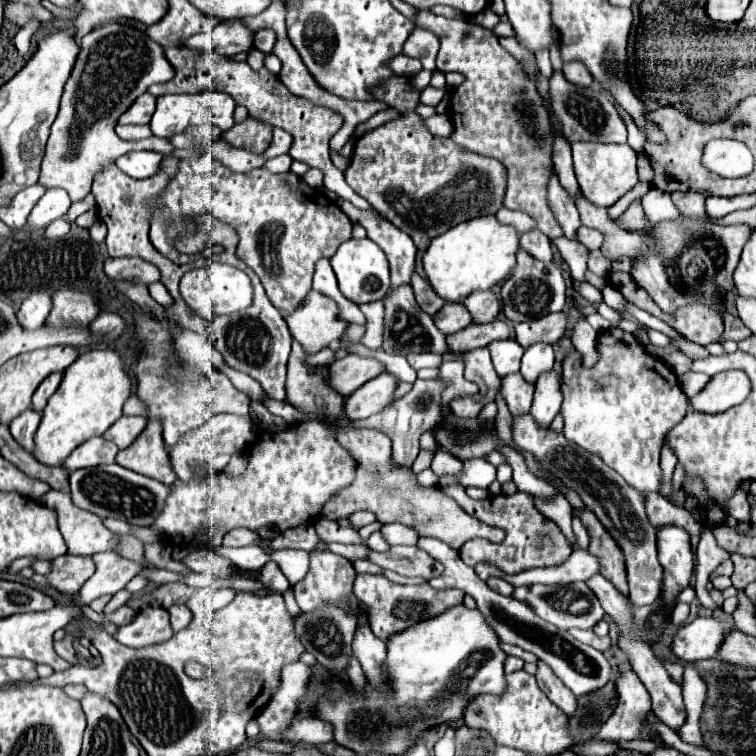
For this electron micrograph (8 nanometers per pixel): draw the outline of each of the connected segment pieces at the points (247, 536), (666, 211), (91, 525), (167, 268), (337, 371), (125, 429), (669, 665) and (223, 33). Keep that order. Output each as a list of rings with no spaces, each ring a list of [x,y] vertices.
[[[238,527],[232,529],[226,537],[224,537],[224,545],[228,547],[244,547],[244,545],[252,545],[258,539],[258,535],[246,527]]]
[[[650,189],[644,197],[642,197],[642,205],[644,211],[648,215],[648,219],[652,223],[662,223],[662,221],[674,221],[678,213],[676,205],[670,199],[670,193],[660,191],[660,189]]]
[[[50,489],[50,493],[46,493],[46,497],[38,501],[50,505],[56,511],[60,533],[64,535],[64,541],[72,555],[96,555],[100,551],[116,551],[118,535],[106,529],[96,515],[76,507],[70,493]]]
[[[164,157],[160,163],[160,173],[156,173],[154,177],[148,179],[132,179],[126,177],[124,173],[120,173],[120,169],[112,163],[108,165],[102,173],[98,173],[98,177],[94,179],[92,185],[92,195],[96,199],[96,207],[98,207],[98,217],[106,223],[108,227],[108,235],[106,235],[106,245],[108,245],[108,255],[110,257],[140,257],[152,265],[156,265],[162,273],[160,283],[168,289],[168,293],[174,297],[174,305],[168,309],[168,315],[180,323],[182,327],[188,327],[192,331],[204,333],[206,335],[206,327],[202,327],[202,317],[194,315],[194,311],[184,303],[180,291],[178,291],[178,283],[182,279],[182,275],[190,269],[194,269],[198,263],[188,263],[188,265],[176,265],[170,259],[162,257],[154,245],[148,239],[148,229],[150,229],[150,219],[156,213],[154,205],[150,203],[150,199],[158,199],[160,193],[166,189],[166,185],[170,183],[170,177],[174,177],[178,173],[178,163],[180,159],[176,157]]]
[[[348,355],[330,365],[330,385],[344,397],[352,395],[362,383],[384,373],[386,367],[374,357]]]
[[[124,415],[102,437],[108,439],[108,441],[114,441],[118,445],[118,449],[124,449],[142,433],[144,427],[146,427],[146,419],[144,417]]]
[[[662,659],[662,665],[666,667],[666,671],[668,671],[668,675],[678,683],[678,685],[682,685],[682,673],[684,673],[684,667],[680,665],[680,663],[672,663],[672,661],[666,661],[666,659]]]
[[[240,21],[220,23],[212,29],[212,45],[218,55],[234,57],[252,47],[252,31],[248,31]]]

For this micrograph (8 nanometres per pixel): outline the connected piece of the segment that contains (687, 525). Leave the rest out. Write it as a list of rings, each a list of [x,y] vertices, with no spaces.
[[[646,493],[646,509],[648,509],[650,523],[654,527],[664,525],[664,523],[676,523],[676,525],[684,527],[690,535],[698,535],[700,533],[700,525],[694,521],[692,513],[686,511],[684,507],[672,505],[660,493]]]

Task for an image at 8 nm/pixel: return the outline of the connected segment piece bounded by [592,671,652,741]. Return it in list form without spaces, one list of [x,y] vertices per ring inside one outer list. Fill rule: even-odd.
[[[626,671],[620,677],[616,677],[616,707],[610,715],[610,719],[602,725],[602,729],[592,737],[596,741],[628,741],[628,739],[636,739],[640,729],[646,725],[650,727],[650,723],[646,721],[646,713],[650,711],[650,693],[646,691],[644,683],[640,681],[640,677],[634,671]]]

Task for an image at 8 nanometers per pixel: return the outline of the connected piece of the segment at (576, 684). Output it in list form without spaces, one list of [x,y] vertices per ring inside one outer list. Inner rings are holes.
[[[422,537],[418,541],[418,547],[424,549],[426,553],[430,553],[434,559],[438,559],[444,565],[444,579],[452,581],[452,585],[456,585],[456,589],[462,589],[464,593],[472,595],[480,613],[486,617],[486,621],[490,621],[490,625],[494,627],[494,631],[498,633],[500,641],[510,643],[510,645],[518,645],[524,651],[534,653],[540,661],[544,661],[554,675],[576,695],[590,695],[598,689],[602,689],[612,675],[612,667],[608,663],[608,659],[596,651],[590,645],[584,645],[580,641],[576,641],[568,631],[560,631],[556,625],[550,625],[548,621],[542,621],[526,603],[514,601],[512,597],[504,597],[496,591],[492,591],[476,573],[472,567],[468,567],[458,551],[450,549],[446,543],[432,539],[432,537]]]

